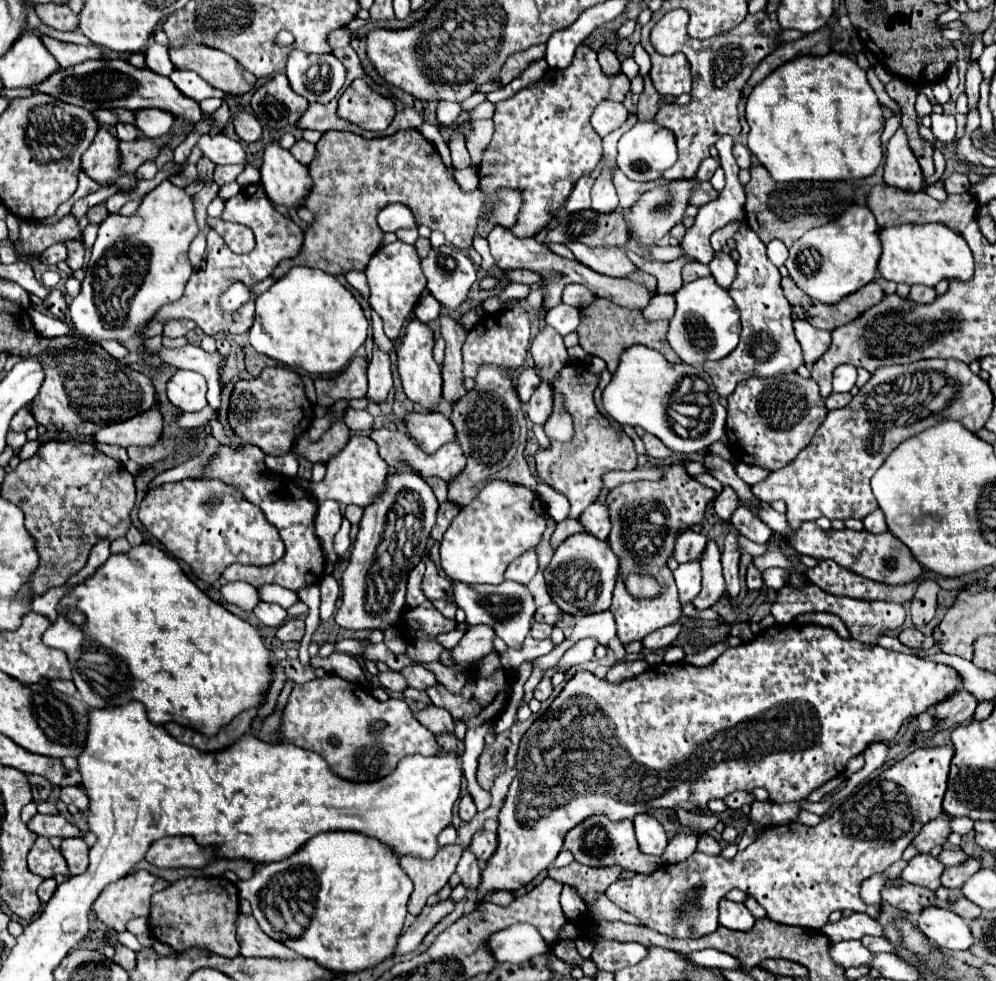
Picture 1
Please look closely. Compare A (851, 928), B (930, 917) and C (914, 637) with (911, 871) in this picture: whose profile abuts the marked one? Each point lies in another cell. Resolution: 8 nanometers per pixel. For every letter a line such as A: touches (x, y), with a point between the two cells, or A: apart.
A: apart
B: apart
C: apart

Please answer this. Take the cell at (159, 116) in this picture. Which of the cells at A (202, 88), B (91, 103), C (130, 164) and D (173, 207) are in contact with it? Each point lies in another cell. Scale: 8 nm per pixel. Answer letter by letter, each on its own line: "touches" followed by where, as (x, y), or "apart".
A: apart
B: touches (158, 108)
C: touches (151, 138)
D: apart

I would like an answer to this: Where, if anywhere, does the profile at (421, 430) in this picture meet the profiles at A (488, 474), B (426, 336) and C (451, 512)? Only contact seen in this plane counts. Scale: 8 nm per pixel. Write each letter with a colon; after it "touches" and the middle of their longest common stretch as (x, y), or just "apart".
A: touches (454, 429)
B: touches (431, 412)
C: apart

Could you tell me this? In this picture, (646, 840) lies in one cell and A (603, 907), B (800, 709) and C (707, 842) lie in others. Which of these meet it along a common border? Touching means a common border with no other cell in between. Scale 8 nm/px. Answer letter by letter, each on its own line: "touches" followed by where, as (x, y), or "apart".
A: apart
B: touches (639, 814)
C: apart

